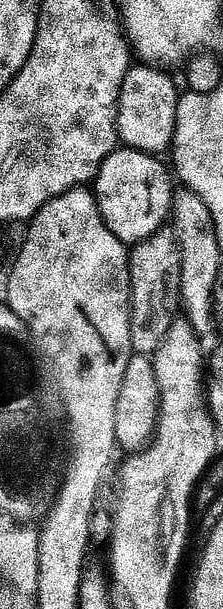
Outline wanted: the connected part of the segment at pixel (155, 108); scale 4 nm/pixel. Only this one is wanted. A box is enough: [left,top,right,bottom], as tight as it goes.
[119,66,181,154]

